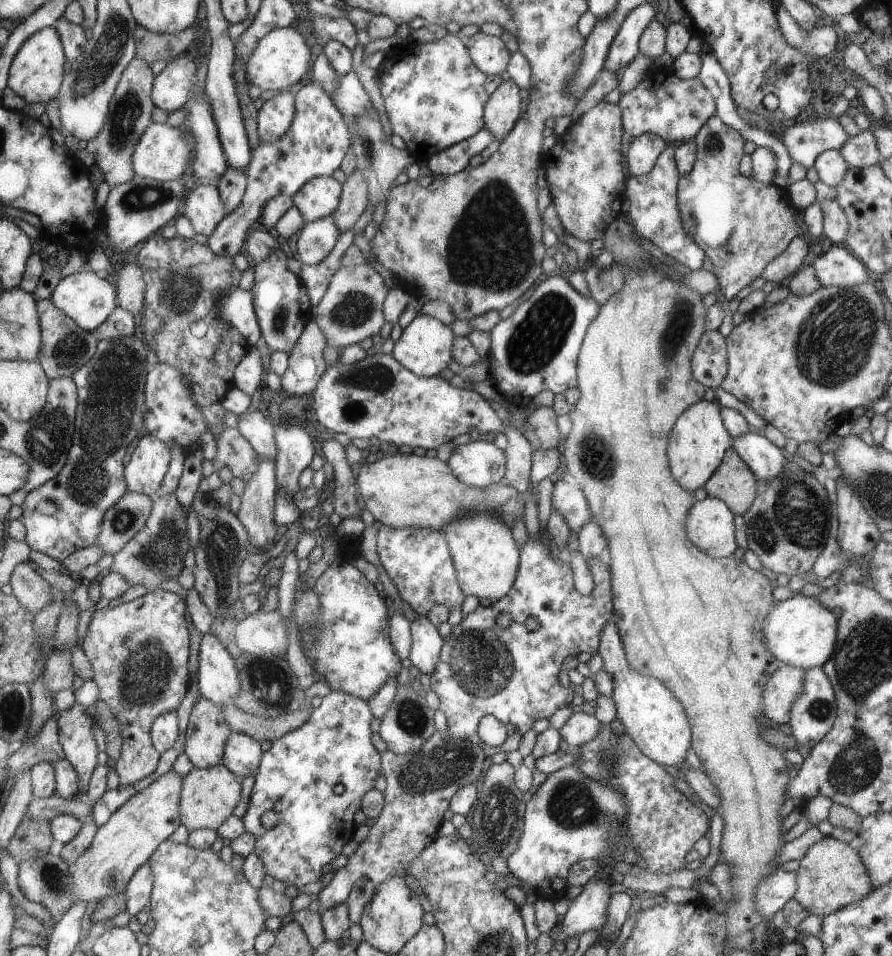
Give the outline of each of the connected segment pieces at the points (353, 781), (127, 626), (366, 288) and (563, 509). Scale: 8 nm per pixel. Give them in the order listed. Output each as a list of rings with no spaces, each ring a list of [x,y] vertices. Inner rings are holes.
[[[330,691],[327,696],[323,697],[321,706],[318,709],[314,709],[309,719],[300,728],[287,732],[284,736],[273,741],[271,748],[265,752],[265,756],[261,759],[260,770],[258,770],[255,776],[250,802],[248,803],[246,814],[241,819],[243,820],[245,830],[252,834],[252,836],[257,837],[255,853],[263,862],[267,874],[273,876],[275,880],[281,880],[287,887],[296,886],[299,889],[309,882],[321,880],[323,876],[322,868],[332,862],[342,852],[346,842],[352,838],[354,814],[360,808],[360,798],[369,790],[374,789],[374,780],[380,774],[380,751],[376,746],[372,746],[373,734],[372,730],[370,730],[370,722],[372,722],[373,712],[370,712],[371,706],[368,706],[368,703],[367,700],[342,691]],[[267,810],[274,810],[277,814],[278,823],[276,826],[272,826],[272,828],[265,828],[260,821],[262,814]]]
[[[153,589],[142,597],[117,607],[104,607],[95,611],[84,642],[85,651],[93,662],[96,674],[93,684],[98,688],[98,700],[105,700],[123,726],[125,746],[116,764],[121,778],[120,786],[137,783],[158,766],[158,748],[153,744],[152,726],[161,714],[176,711],[188,690],[188,652],[190,630],[186,622],[186,604],[180,594]]]
[[[359,264],[340,267],[332,276],[322,300],[313,308],[314,321],[321,328],[328,347],[345,348],[362,342],[380,332],[384,324],[382,302],[388,286],[372,265]]]
[[[570,478],[558,480],[551,494],[551,507],[560,513],[574,532],[579,532],[590,520],[593,520],[592,509],[586,502],[586,496]]]

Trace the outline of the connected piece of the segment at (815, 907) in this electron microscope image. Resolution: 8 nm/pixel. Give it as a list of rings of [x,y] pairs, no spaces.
[[[831,834],[819,840],[799,860],[797,891],[793,896],[810,914],[825,917],[839,908],[865,899],[873,890],[871,876],[860,852],[850,843],[835,839]]]

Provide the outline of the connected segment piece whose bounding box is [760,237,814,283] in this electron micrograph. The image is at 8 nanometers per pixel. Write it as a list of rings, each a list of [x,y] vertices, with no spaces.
[[[802,237],[794,239],[788,248],[765,268],[760,277],[764,277],[766,281],[773,283],[781,282],[790,274],[798,271],[811,248],[814,248],[813,245],[807,243]]]

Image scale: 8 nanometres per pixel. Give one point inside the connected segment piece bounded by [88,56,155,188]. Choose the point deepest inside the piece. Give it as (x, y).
(130, 115)

